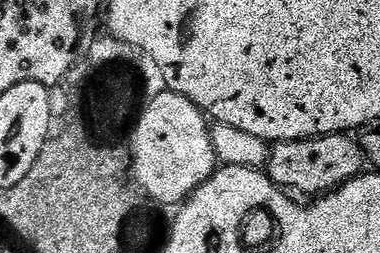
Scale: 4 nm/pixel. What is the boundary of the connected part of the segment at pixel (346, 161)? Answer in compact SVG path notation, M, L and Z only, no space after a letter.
M343 133L275 143L271 146L270 160L266 163L265 170L273 183L287 192L302 197L321 197L328 191L344 186L349 179L363 174L362 163L364 164L362 148L349 134Z

